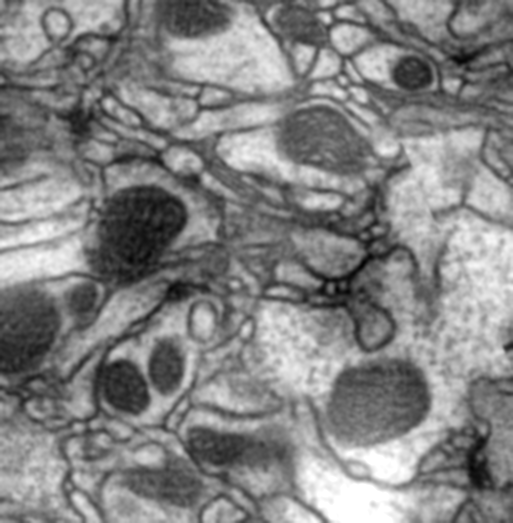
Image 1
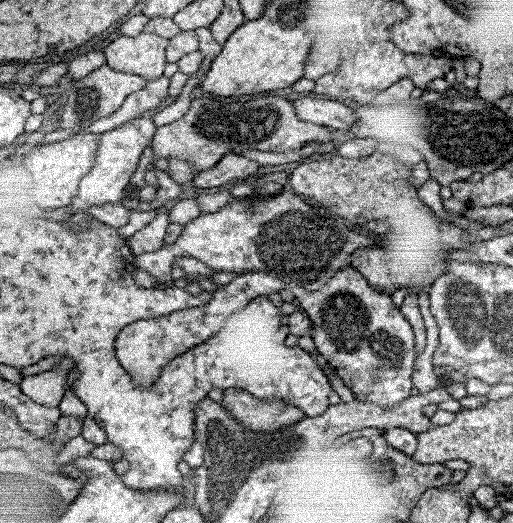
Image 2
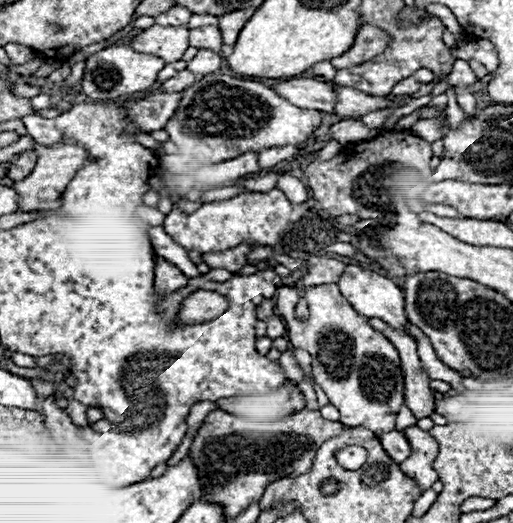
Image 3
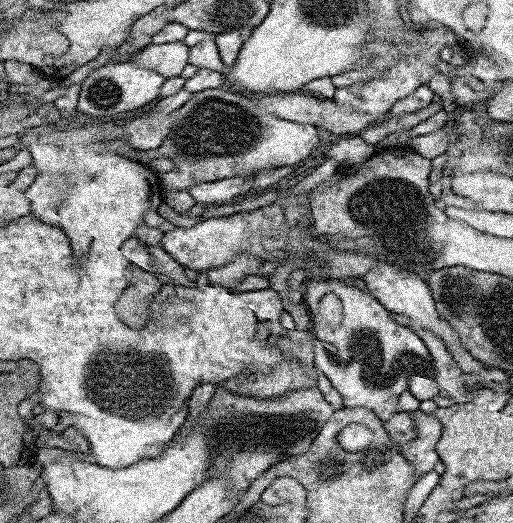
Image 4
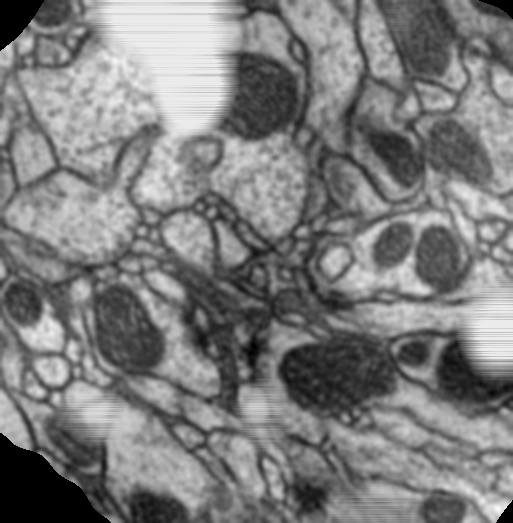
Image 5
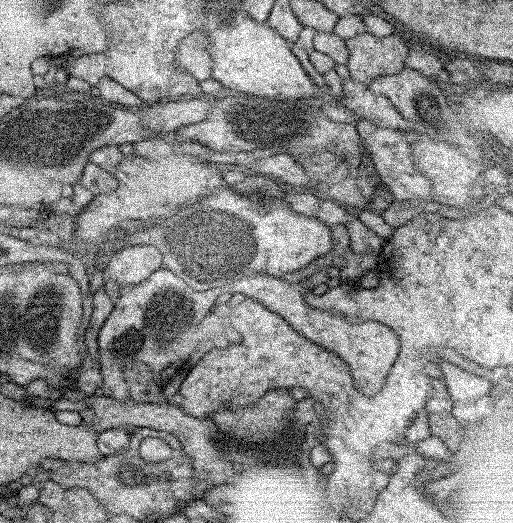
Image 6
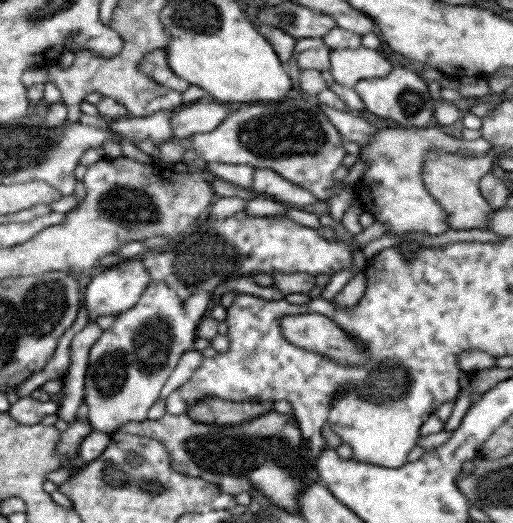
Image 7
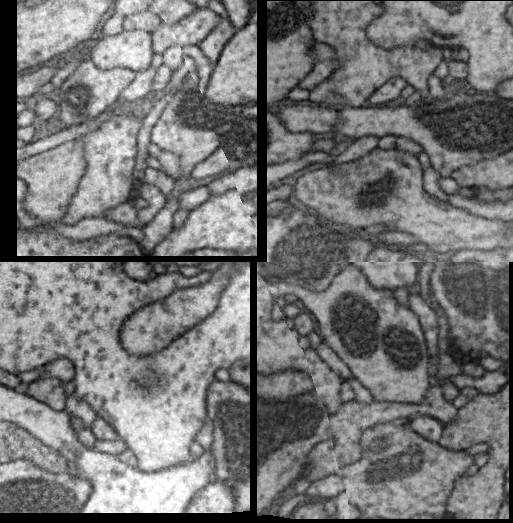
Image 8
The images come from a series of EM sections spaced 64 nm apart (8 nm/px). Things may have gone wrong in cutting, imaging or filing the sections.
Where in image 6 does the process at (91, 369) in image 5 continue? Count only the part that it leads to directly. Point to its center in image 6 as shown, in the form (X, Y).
(320, 61)

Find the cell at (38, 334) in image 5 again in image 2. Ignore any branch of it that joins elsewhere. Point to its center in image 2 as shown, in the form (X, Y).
(99, 95)

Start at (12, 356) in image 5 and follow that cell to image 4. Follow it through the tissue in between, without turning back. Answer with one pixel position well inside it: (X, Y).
(148, 26)

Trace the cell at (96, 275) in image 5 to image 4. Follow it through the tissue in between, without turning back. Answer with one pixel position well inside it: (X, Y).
(160, 166)

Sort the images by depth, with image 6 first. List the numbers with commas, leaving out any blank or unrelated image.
6, 2, 8, 7, 3, 4, 1, 5

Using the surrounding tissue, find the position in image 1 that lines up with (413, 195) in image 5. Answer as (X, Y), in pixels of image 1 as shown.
(180, 423)

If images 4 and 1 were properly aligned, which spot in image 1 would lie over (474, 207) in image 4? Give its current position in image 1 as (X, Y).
(59, 215)

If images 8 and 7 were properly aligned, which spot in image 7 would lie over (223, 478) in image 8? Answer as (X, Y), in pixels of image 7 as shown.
(318, 487)

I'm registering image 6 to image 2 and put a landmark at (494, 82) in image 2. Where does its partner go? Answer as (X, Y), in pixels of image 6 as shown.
(18, 82)

